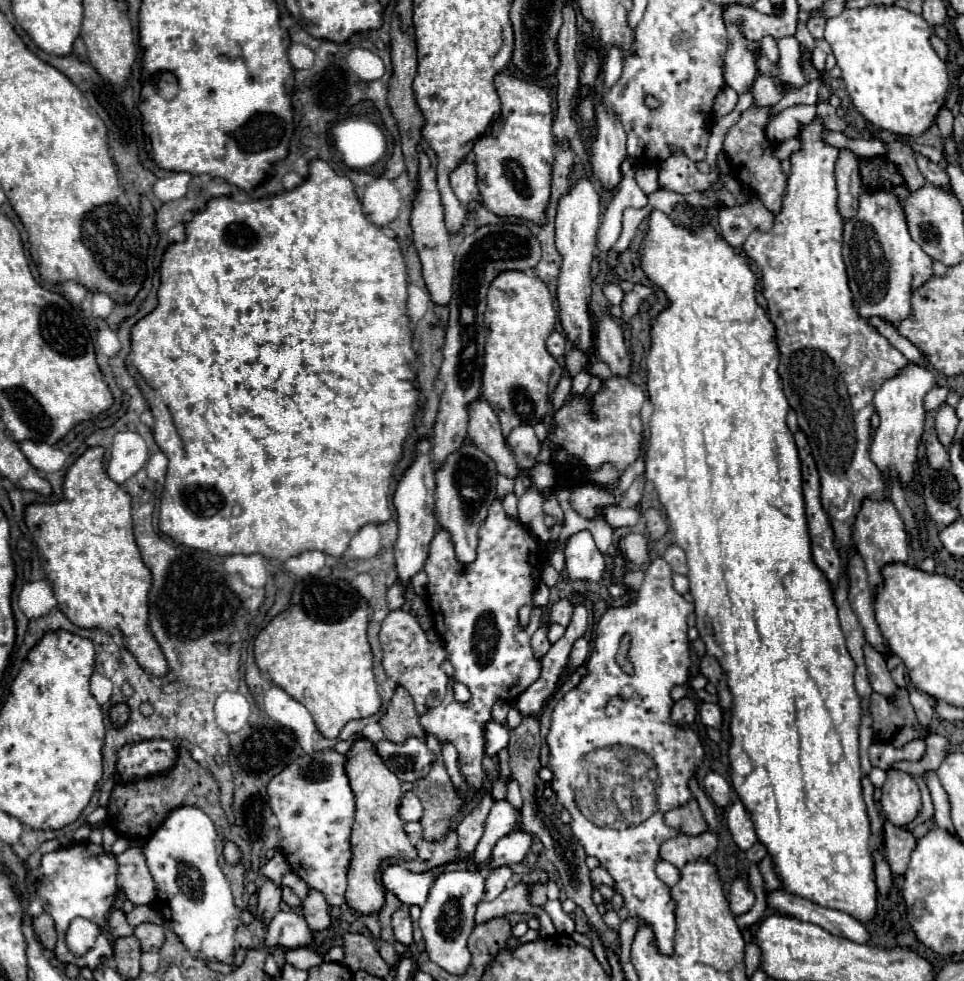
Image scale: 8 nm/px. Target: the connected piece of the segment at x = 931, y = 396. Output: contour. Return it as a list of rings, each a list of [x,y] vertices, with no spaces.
[[[936,385],[936,387],[926,395],[926,399],[924,399],[924,409],[926,409],[926,411],[938,409],[938,407],[946,401],[946,397],[948,397],[948,387]]]

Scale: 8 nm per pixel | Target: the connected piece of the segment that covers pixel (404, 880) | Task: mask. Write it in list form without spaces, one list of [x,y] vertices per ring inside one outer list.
[[[470,855],[462,861],[448,861],[444,865],[434,867],[432,871],[422,871],[422,873],[414,873],[392,863],[392,865],[386,865],[386,869],[380,875],[380,881],[386,887],[386,891],[390,891],[396,899],[400,899],[400,903],[410,907],[416,905],[422,909],[426,905],[428,891],[438,875],[456,871],[456,869],[470,869],[472,863],[474,863],[474,857]]]

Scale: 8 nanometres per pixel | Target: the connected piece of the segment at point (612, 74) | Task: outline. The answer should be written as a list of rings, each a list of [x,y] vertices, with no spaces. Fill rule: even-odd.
[[[610,49],[610,55],[606,57],[606,67],[604,67],[604,73],[602,73],[602,81],[604,81],[606,89],[612,89],[614,83],[620,79],[622,65],[624,65],[624,61],[622,61],[620,49]]]

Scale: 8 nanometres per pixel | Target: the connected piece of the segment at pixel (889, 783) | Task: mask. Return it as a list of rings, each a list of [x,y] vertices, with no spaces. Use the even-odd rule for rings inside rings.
[[[888,769],[880,805],[882,813],[896,827],[910,823],[920,811],[920,789],[914,777],[900,769]]]

